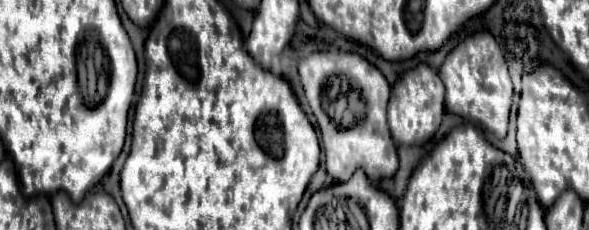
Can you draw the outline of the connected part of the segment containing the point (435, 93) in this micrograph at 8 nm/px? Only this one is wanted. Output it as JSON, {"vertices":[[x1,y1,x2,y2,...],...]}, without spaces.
{"vertices":[[418,63,414,69,408,69,392,87,388,103,388,125,396,143,412,145,426,143,438,129,444,117,444,85,434,71,426,63]]}

